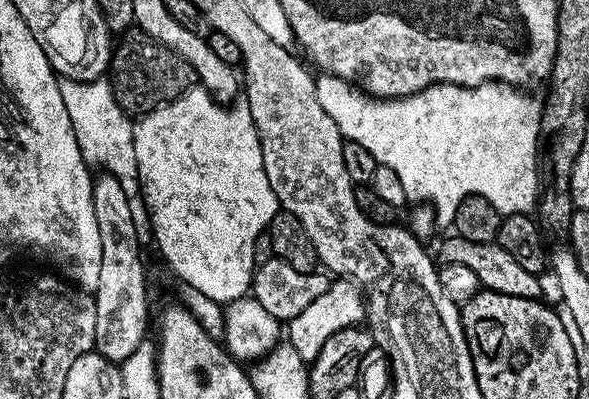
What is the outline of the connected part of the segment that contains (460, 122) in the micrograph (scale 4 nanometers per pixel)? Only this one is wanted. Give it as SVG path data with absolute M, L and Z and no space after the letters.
M332 74L318 75L315 83L319 106L331 114L331 122L339 126L342 137L359 142L359 146L371 150L378 164L393 170L409 202L417 206L431 202L438 229L448 229L452 225L455 210L459 210L459 202L468 196L487 198L487 202L491 202L491 206L495 206L502 216L516 212L529 214L538 207L543 104L540 99L537 101L535 97L529 96L533 94L528 91L496 82L479 84L474 88L458 84L433 84L410 96L378 98Z

